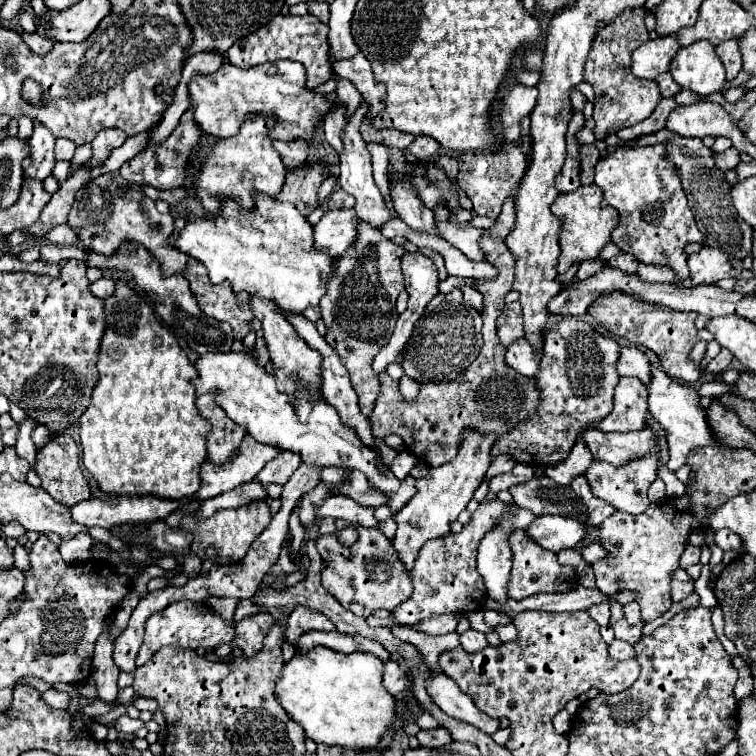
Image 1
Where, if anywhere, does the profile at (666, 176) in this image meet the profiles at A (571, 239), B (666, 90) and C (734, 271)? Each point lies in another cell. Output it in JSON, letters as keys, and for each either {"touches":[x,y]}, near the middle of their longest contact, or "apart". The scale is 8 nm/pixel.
{"A":{"touches":[608,205]},"B":"apart","C":{"touches":[687,265]}}

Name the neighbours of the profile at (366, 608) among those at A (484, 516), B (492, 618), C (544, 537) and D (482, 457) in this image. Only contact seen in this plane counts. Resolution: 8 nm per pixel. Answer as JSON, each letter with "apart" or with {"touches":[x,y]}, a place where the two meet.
{"A":{"touches":[409,595]},"B":"apart","C":"apart","D":{"touches":[399,557]}}

